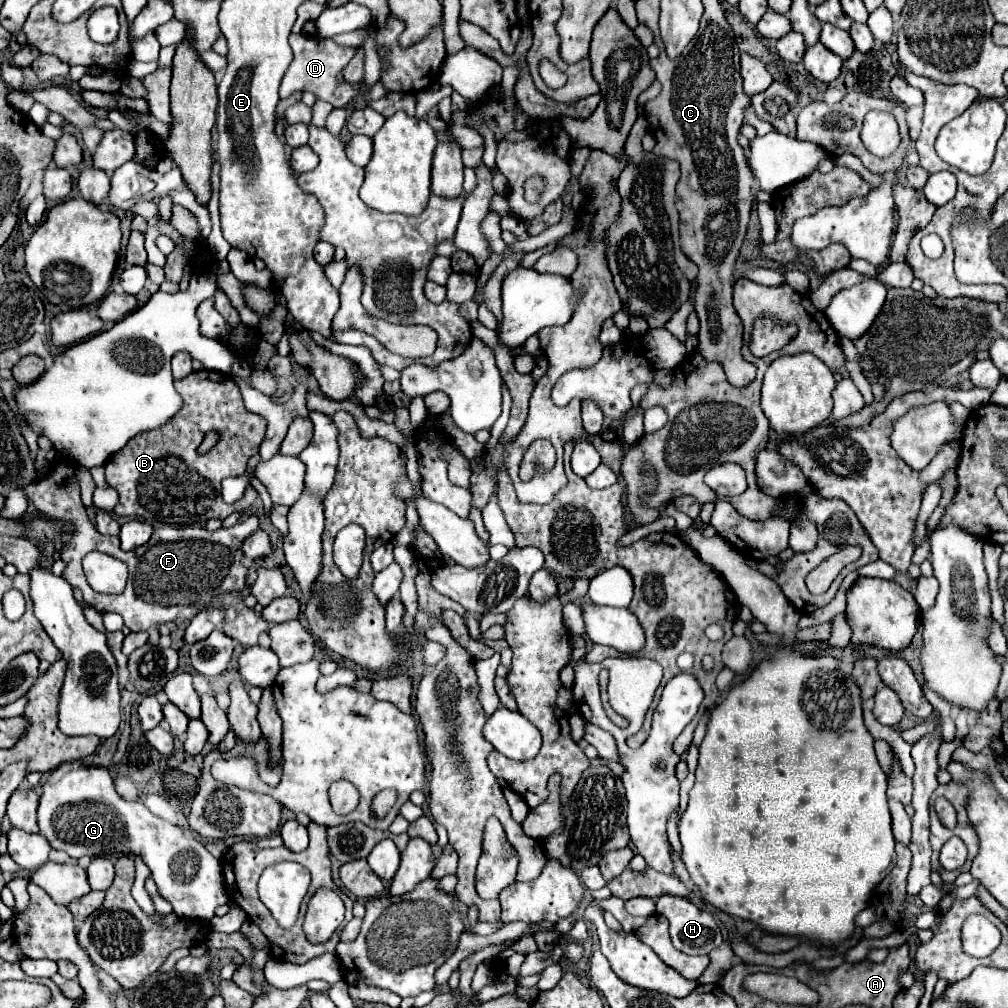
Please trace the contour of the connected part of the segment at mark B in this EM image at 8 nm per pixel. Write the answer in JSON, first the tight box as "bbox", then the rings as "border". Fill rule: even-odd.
{"bbox":[106,371,266,527],"border":[[[194,371],[188,377],[174,381],[174,387],[184,401],[180,413],[176,413],[168,425],[132,437],[132,441],[106,463],[106,481],[120,495],[114,513],[144,517],[146,521],[160,521],[176,527],[206,525],[206,521],[222,521],[234,511],[244,513],[256,503],[256,489],[248,487],[248,503],[240,501],[226,505],[220,495],[220,481],[246,473],[248,459],[258,453],[264,439],[266,421],[260,415],[246,411],[238,385],[230,375]],[[208,431],[218,433],[218,443],[208,453],[200,455],[198,445]]]}

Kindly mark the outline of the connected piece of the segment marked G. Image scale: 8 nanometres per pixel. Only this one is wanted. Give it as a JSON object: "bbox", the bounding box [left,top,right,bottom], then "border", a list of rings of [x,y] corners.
{"bbox":[38,761,230,923],"border":[[[72,761],[54,769],[42,785],[38,827],[54,849],[74,859],[84,855],[96,857],[110,851],[140,855],[158,885],[158,893],[172,905],[180,919],[210,923],[216,907],[230,899],[224,885],[222,863],[212,857],[200,841],[188,839],[182,829],[152,815],[140,801],[120,799],[104,767]]]}

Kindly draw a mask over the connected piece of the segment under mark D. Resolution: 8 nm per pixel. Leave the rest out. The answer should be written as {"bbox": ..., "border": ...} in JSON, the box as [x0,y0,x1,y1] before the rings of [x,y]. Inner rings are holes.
{"bbox":[282,33,362,107],"border":[[[296,33],[290,35],[290,47],[294,51],[294,59],[282,81],[282,99],[288,99],[296,91],[300,91],[300,93],[312,91],[317,99],[332,103],[334,107],[346,107],[354,97],[358,97],[362,93],[362,85],[352,85],[352,83],[338,85],[338,81],[336,81],[338,71],[354,57],[354,49],[340,47],[332,39],[318,41],[314,37],[296,35]]]}

